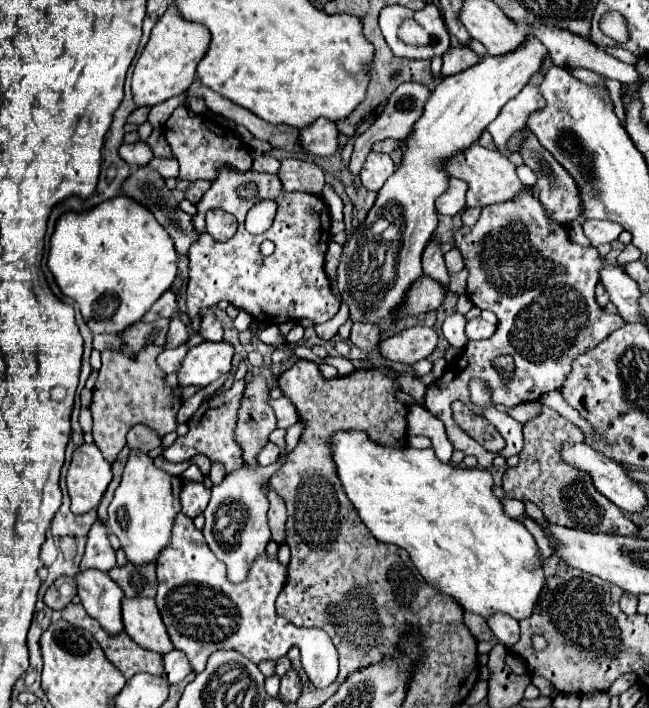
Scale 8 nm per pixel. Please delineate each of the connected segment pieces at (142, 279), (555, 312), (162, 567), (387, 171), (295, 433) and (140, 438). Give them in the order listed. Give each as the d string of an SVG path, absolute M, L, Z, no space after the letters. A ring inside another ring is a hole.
M118 196L82 214L66 212L58 220L56 230L50 238L48 268L54 274L54 280L62 294L78 304L82 318L92 334L118 334L138 322L172 286L178 270L178 254L170 236L164 232L164 228L160 228L160 224L156 224L156 218L146 212L142 204L126 196Z
M528 188L510 202L482 208L480 220L474 226L462 226L454 234L454 242L470 272L466 296L474 306L492 310L498 316L498 328L488 340L468 342L456 366L452 366L452 370L448 368L440 380L434 380L428 386L424 406L444 422L454 450L474 456L480 468L490 468L496 454L486 452L452 418L450 404L454 400L472 406L468 392L470 380L480 378L488 384L492 404L486 406L486 420L490 420L506 440L500 454L504 458L514 456L522 450L522 424L492 408L494 402L534 402L542 394L558 390L576 356L592 350L610 336L592 334L592 328L622 328L624 320L620 314L606 312L594 298L598 270L606 260L596 252L596 248L582 248L572 242L566 228L544 214L540 200ZM502 354L514 356L516 362L516 372L510 380L502 380L502 376L492 368L492 360Z
M180 512L174 522L172 544L160 554L156 570L156 604L162 622L172 644L188 656L194 672L202 672L208 656L218 648L236 650L250 662L260 664L262 660L278 660L286 656L292 646L298 646L302 652L302 666L314 686L326 688L336 680L338 652L326 632L320 628L296 628L284 618L278 622L274 602L288 580L288 570L276 556L270 558L262 552L252 562L248 578L234 584L226 576L226 566L208 548L202 532L196 530L192 520Z
M370 152L368 158L366 158L366 164L360 172L360 180L362 180L362 186L366 190L372 190L372 192L378 192L384 182L394 174L396 166L392 162L392 158L388 154L376 154L376 152Z
M298 422L286 430L286 436L284 436L286 448L280 450L280 456L288 454L288 452L292 452L292 450L296 448L296 444L298 444L298 440L300 440L300 434L302 434L302 424L298 424Z
M134 426L128 432L128 448L130 450L140 450L140 452L148 454L158 446L160 446L160 438L146 426Z

